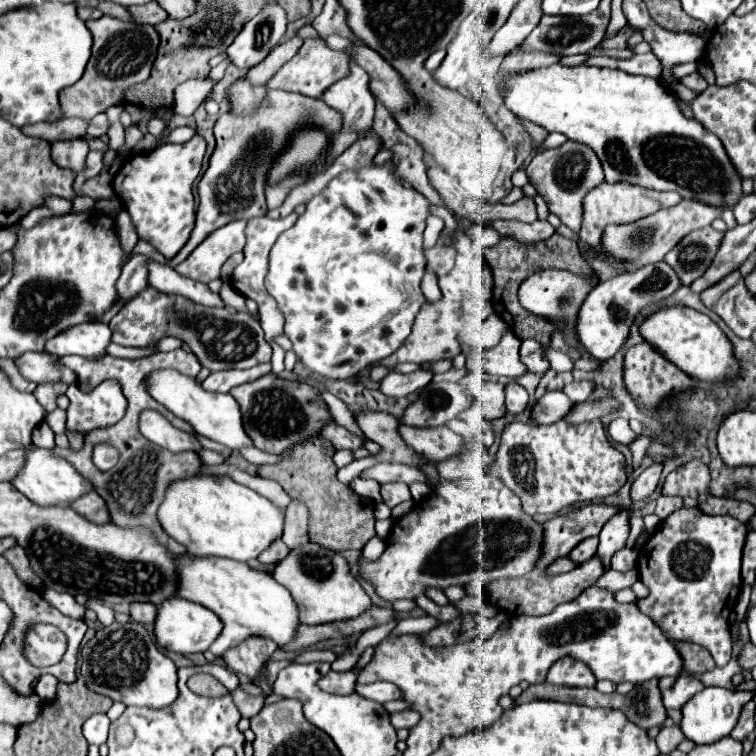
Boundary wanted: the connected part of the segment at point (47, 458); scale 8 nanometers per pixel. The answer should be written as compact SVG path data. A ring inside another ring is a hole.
M37 448L27 456L25 468L11 482L21 494L25 494L37 506L69 506L79 496L93 490L91 482L87 478L83 478L67 460L51 456L49 450L43 450L43 448Z

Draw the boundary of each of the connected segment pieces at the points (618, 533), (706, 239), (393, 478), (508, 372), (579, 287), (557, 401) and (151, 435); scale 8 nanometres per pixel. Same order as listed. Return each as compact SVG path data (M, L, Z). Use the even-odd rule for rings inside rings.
M631 508L619 510L619 512L603 526L603 530L601 530L601 534L599 534L599 540L601 540L601 542L599 542L597 556L601 558L605 570L611 568L611 556L613 556L617 550L621 550L621 548L627 546L629 528L631 528L631 524L629 524L629 512L631 512Z
M711 226L689 232L673 250L665 254L665 262L675 268L685 286L703 276L711 266L725 232L717 232Z
M379 462L379 464L363 470L359 474L359 478L375 480L379 484L387 484L387 482L411 484L411 482L417 482L417 480L425 482L425 476L417 468L411 468L411 466L405 466L405 464L391 464L391 462Z
M507 332L495 348L485 352L487 358L485 372L497 376L509 376L509 378L521 376L525 372L525 366L519 362L519 346L521 340L513 332Z
M543 270L543 272L535 272L531 274L521 286L519 286L519 302L521 306L535 314L535 316L543 316L545 320L551 320L551 324L555 324L557 332L563 336L567 346L581 346L579 338L575 338L575 324L577 324L577 316L579 316L579 308L583 304L583 300L587 298L587 292L591 292L591 288L595 288L595 284L599 284L599 274L593 272L591 276L575 276L573 272L563 272L563 270Z
M551 390L535 402L531 408L531 420L535 424L555 424L571 410L571 406L573 402L561 390Z
M153 410L143 412L141 420L139 420L139 428L147 440L151 440L157 446L163 446L167 450L175 450L175 452L177 450L179 452L201 450L201 444L197 442L197 438L193 434L175 430L173 424L169 420L163 420L163 416L159 412L153 412Z

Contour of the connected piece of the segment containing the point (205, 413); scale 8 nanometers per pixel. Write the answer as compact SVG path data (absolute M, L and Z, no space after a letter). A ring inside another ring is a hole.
M159 370L151 374L149 378L149 394L163 404L169 412L175 416L183 418L193 426L193 430L213 442L219 442L231 450L241 450L245 446L253 446L253 440L249 440L245 428L243 428L243 418L239 412L239 404L231 394L215 394L207 392L201 388L197 380L191 380L185 374L179 374L175 370Z

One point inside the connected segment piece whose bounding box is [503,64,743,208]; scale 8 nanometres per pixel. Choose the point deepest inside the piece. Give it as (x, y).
(635, 126)

